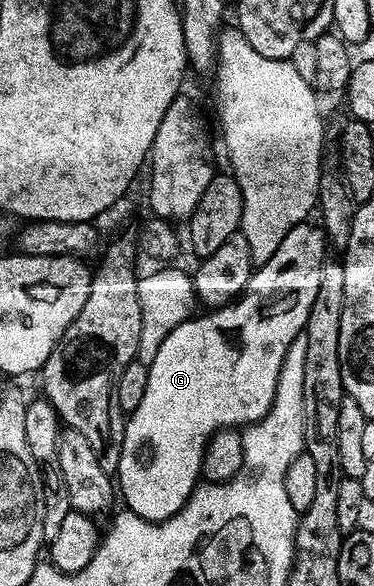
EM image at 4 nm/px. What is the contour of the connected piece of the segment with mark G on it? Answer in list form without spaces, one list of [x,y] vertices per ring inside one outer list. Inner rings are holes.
[[[303,223],[291,227],[288,235],[284,235],[284,239],[280,239],[280,247],[276,247],[272,259],[268,259],[264,264],[257,266],[254,272],[250,274],[250,281],[239,297],[234,298],[227,305],[211,308],[206,311],[203,317],[198,317],[199,315],[191,316],[189,321],[180,323],[180,327],[173,329],[164,339],[164,343],[160,343],[160,351],[156,351],[156,359],[152,359],[152,363],[148,366],[148,387],[144,391],[144,399],[140,399],[140,407],[136,407],[136,411],[132,411],[125,418],[124,443],[120,451],[120,463],[116,474],[116,489],[121,499],[123,497],[126,500],[125,508],[129,512],[140,515],[140,519],[163,521],[181,511],[192,491],[198,488],[200,484],[206,443],[213,433],[219,433],[222,429],[241,430],[247,425],[256,424],[257,421],[268,415],[268,411],[272,407],[272,399],[276,393],[276,383],[280,377],[280,367],[284,363],[284,355],[291,343],[298,337],[303,336],[308,323],[308,311],[316,300],[316,291],[320,291],[320,267],[328,257],[328,253],[326,253],[328,242],[325,232],[317,224],[314,224],[315,226],[310,224]]]

